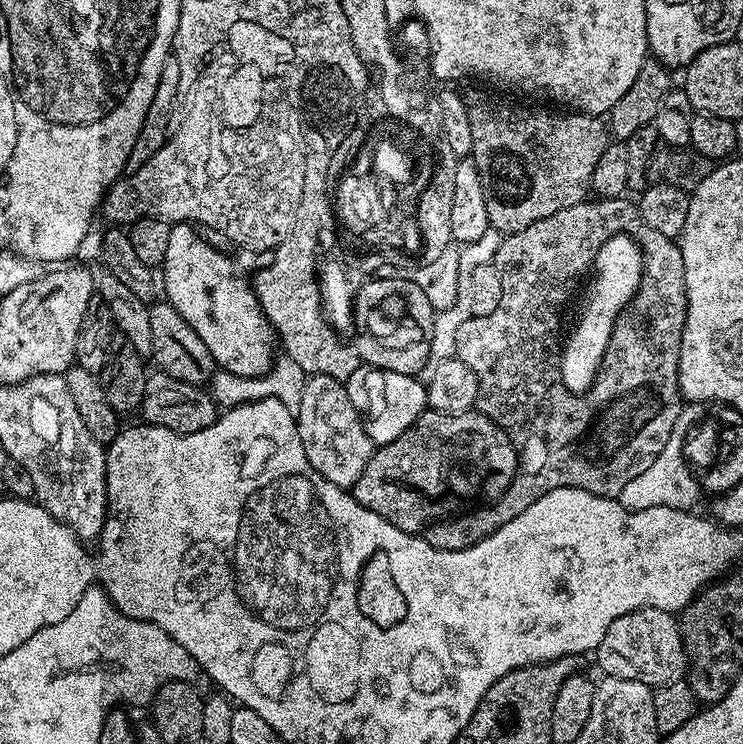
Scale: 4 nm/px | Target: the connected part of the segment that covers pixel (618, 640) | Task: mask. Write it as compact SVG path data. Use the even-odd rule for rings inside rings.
M639 608L622 618L614 618L600 645L594 649L596 664L605 677L626 678L649 686L675 684L685 675L684 643L680 640L680 626L671 611Z

